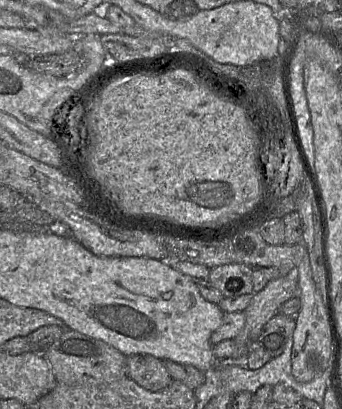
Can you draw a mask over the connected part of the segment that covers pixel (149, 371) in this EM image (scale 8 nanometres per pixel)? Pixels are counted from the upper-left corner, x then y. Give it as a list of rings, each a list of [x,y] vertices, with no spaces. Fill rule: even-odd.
[[[146,354],[127,357],[126,376],[152,392],[164,390],[173,381],[163,361]]]

